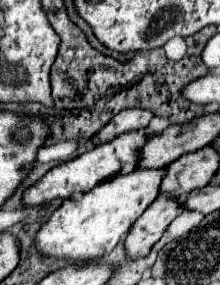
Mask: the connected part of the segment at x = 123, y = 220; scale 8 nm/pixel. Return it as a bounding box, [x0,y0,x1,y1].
[37,168,165,262]

